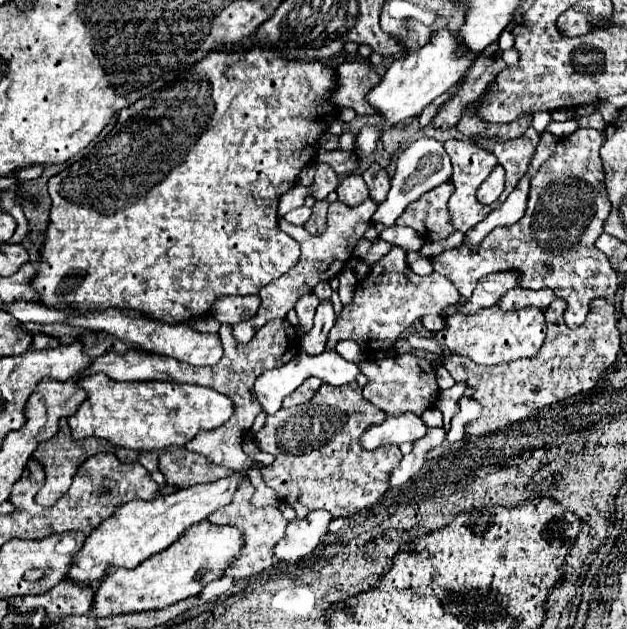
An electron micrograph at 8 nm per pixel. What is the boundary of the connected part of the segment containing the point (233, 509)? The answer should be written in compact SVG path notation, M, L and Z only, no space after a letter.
M248 478L244 479L234 494L232 503L214 512L214 515L208 517L208 521L218 523L218 525L236 525L244 531L244 549L242 553L234 559L232 567L228 567L226 575L228 577L250 577L250 575L258 575L262 571L266 571L272 561L272 547L284 537L284 529L288 525L288 521L282 517L280 509L274 505L256 508L251 503L252 495L254 495L254 487Z

